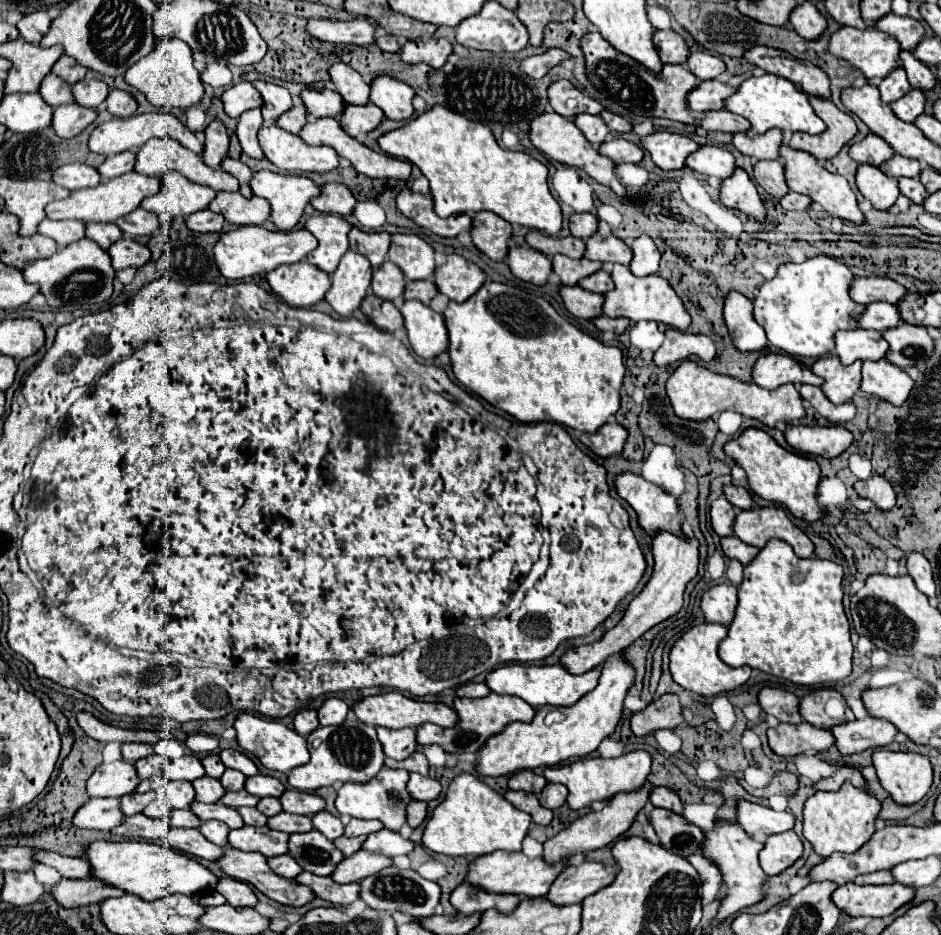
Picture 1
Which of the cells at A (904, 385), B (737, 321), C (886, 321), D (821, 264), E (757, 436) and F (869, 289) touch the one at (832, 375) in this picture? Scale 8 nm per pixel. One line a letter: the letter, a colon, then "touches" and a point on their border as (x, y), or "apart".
A: touches (861, 377)
B: apart
C: apart
D: touches (824, 355)
E: apart
F: apart

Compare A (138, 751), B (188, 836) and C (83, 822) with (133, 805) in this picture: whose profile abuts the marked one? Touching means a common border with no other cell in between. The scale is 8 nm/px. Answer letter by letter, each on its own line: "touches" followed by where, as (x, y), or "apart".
A: apart
B: apart
C: touches (119, 808)

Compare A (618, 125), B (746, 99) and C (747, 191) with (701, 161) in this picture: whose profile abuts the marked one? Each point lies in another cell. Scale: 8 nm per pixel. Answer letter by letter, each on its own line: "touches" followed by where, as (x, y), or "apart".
A: apart
B: apart
C: touches (729, 174)

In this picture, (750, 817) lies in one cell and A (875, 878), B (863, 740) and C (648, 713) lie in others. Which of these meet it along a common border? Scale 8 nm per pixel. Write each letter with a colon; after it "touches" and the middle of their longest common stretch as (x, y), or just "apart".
A: apart
B: apart
C: apart

